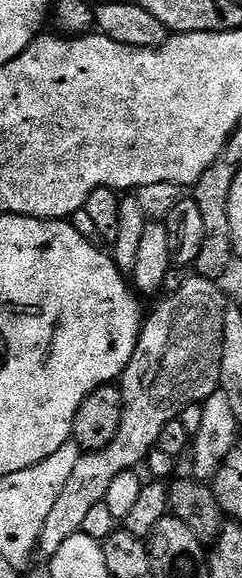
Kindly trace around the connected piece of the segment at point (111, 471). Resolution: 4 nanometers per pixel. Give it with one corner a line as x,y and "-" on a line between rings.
191,277
186,279
169,298
159,299
160,306
153,308
152,315
145,320
144,327
140,330
140,335
134,339
134,356
130,356
130,364
126,364
123,374
118,379
124,401
122,424
118,424
118,432
101,450
81,453
74,473
71,474
70,480
66,480
66,488
62,488
62,496
58,496
50,516
46,516
46,524
40,533
38,554
39,557
41,554
44,560
50,560
66,540
81,533
83,520
90,508
104,501
110,489
110,482
126,470
135,471
145,461
149,451
157,447
156,441
158,436
162,436
162,428
166,428
166,424
177,421
190,404
195,402
203,404
215,390
220,389
226,297
217,283
211,282
208,278

